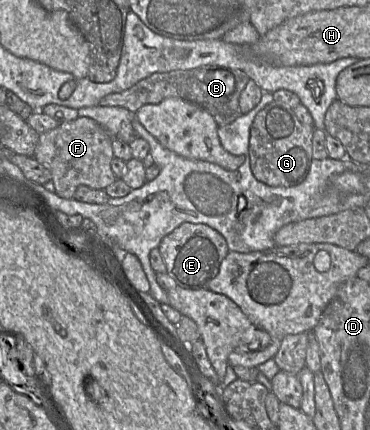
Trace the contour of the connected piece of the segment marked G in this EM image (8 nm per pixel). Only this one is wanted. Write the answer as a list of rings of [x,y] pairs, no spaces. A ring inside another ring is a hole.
[[[272,101],[260,110],[251,125],[249,137],[250,168],[253,176],[269,186],[294,186],[307,176],[312,154],[314,126],[301,123],[288,105]]]

